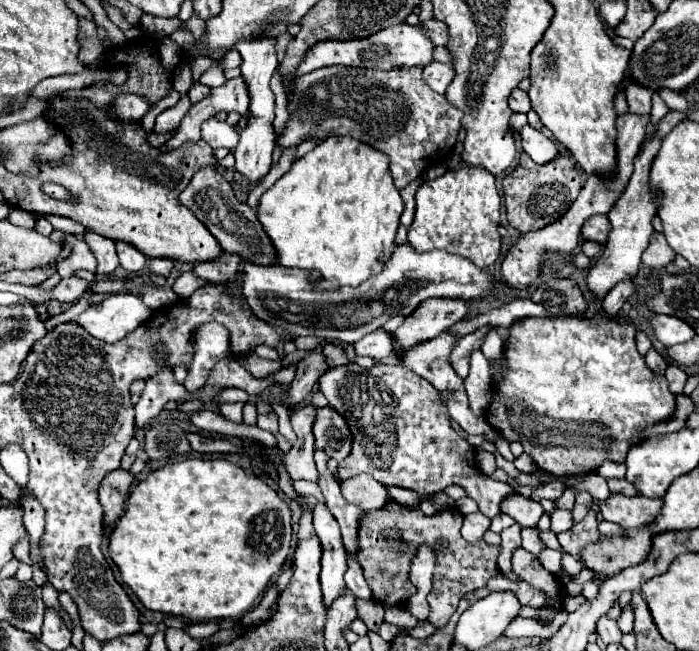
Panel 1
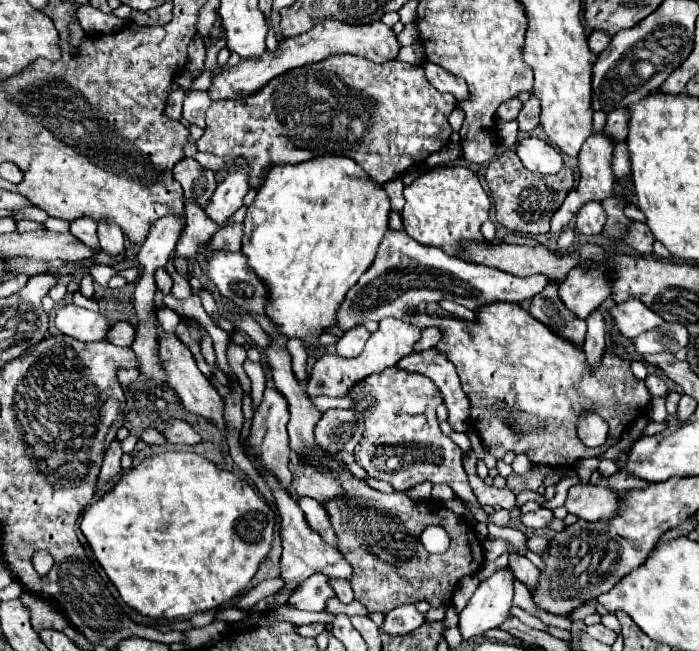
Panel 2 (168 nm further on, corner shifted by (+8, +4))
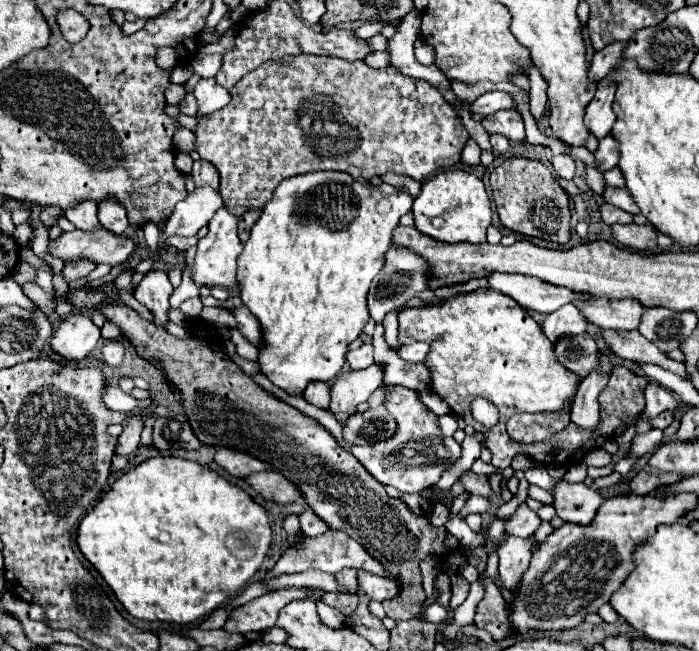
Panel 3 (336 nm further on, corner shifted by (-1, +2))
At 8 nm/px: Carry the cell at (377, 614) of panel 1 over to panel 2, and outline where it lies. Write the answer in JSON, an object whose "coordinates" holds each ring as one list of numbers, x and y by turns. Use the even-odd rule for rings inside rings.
{"coordinates":[[332,578,330,580,330,586,334,586,334,592,336,592,336,598,344,604,350,604,354,600,354,592,352,592,352,586,348,580,338,580,338,578]]}

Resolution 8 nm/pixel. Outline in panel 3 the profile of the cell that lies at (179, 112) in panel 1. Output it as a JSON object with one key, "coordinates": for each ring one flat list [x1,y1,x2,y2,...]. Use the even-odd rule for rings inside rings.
{"coordinates":[[191,92,185,94,185,98,179,102,179,108,181,108,181,114,185,114,185,116,197,116,197,100,195,100,195,96]]}

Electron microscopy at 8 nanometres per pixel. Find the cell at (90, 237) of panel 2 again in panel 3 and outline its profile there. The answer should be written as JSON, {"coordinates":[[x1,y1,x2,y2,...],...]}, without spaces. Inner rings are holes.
{"coordinates":[[79,204,79,208,71,208,65,212,67,220,71,220,79,230,95,230,101,226,97,218,97,204]]}

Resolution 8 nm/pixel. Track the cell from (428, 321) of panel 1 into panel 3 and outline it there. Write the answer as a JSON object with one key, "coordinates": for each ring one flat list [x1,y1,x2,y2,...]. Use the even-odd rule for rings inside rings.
{"coordinates":[[373,362,365,370,343,370,331,384,331,412,343,424,353,412,355,406,367,402,369,396,383,384,385,366]]}

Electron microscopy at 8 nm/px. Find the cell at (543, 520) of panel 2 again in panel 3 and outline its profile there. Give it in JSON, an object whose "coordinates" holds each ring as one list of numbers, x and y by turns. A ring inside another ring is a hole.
{"coordinates":[[521,504,517,508,517,512,509,518,509,522,505,526,505,532,513,534,513,536,527,538,539,528,539,524,541,524,541,518,537,516,537,512,533,512,527,504]]}

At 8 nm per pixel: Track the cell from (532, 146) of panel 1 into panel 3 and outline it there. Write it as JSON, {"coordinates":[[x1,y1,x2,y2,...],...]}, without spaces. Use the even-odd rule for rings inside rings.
{"coordinates":[[569,154,553,156,551,166,553,166,553,170,557,172,557,176,563,178,563,180,571,180,573,174,575,174,575,162,573,162,573,158,571,158]]}

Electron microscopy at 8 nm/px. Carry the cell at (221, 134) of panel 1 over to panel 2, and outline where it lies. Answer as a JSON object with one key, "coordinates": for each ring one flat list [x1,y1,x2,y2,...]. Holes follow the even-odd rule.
{"coordinates":[[188,90,186,98,184,98,184,112,182,112,182,116,190,124,196,124,196,126,204,128,206,126,204,114,206,114,210,104,212,104,212,100,210,100,206,90]]}

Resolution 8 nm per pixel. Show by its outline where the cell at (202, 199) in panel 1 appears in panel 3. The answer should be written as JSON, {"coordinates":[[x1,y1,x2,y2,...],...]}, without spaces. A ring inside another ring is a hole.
{"coordinates":[[193,162,191,178,199,188,211,186,213,190,219,190,219,172,211,162]]}

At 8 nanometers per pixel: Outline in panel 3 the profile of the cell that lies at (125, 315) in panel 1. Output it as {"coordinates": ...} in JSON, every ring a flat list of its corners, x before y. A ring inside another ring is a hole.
{"coordinates":[[83,312,69,314,51,338,51,348,67,360,83,360,101,340,101,328]]}

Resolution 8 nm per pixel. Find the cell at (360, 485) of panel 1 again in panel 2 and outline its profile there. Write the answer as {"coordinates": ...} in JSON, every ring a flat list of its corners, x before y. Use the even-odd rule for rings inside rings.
{"coordinates":[[300,472,298,476,292,478,292,484,290,484,290,488,286,488,286,492,294,494,294,496,308,496,318,502,324,502,324,500,330,500,330,498,342,494,344,490,342,490,340,482,330,474]]}

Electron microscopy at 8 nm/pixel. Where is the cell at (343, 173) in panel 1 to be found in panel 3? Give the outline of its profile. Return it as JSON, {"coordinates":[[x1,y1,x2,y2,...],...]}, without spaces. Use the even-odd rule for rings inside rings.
{"coordinates":[[325,170,325,172,309,172,309,174,301,174,295,178,287,178,283,180,277,190,273,192,273,198,265,204,261,218,255,222,255,226,251,228,251,236,245,242,243,252,237,258,239,264,239,282,241,282,241,300,243,304,259,318,261,326,263,326,263,348,259,350,259,368,261,372,279,388,283,388,289,394,303,394,305,386,311,380,323,380,329,382,333,378,339,376,341,368,345,366,345,354,347,354,347,344,353,342,359,332,365,328,367,320,369,320,369,310,367,310,367,292,369,292,369,284,371,280,379,274,379,270,385,264,385,252,391,244,391,236,395,226,399,224,399,218,403,214,407,214,411,210,413,198,403,194,403,192,395,192,385,196,377,186,369,184,363,178,353,178,347,172,335,172,335,170]]}

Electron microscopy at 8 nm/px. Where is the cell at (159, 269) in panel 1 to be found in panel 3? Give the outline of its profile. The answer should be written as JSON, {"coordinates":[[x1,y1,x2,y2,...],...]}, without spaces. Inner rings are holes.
{"coordinates":[[195,188,195,192,189,192,185,200,175,204,173,214,163,226,165,246,171,236,195,236,203,226,209,224,219,204,223,204,223,200,219,192,211,188]]}

